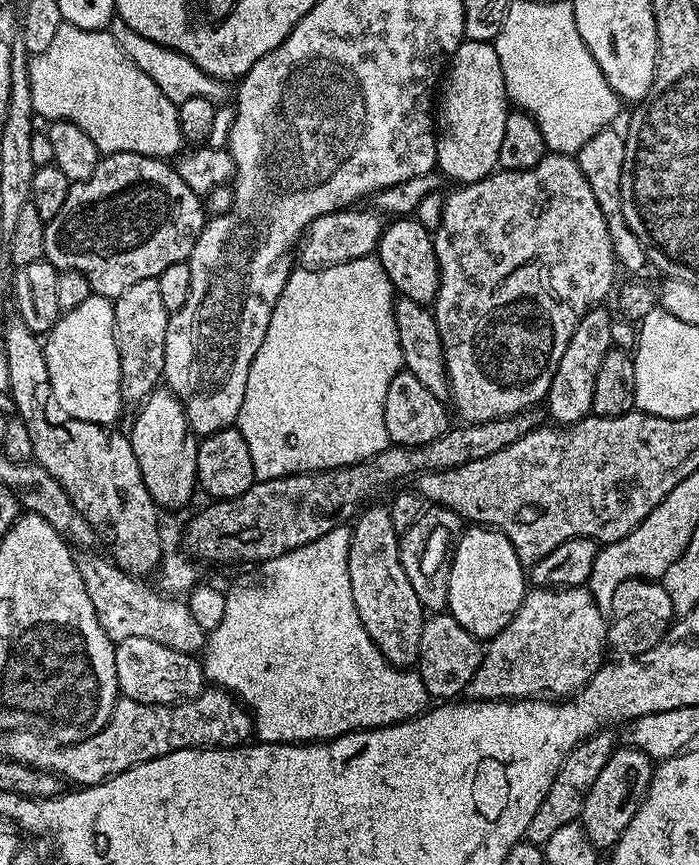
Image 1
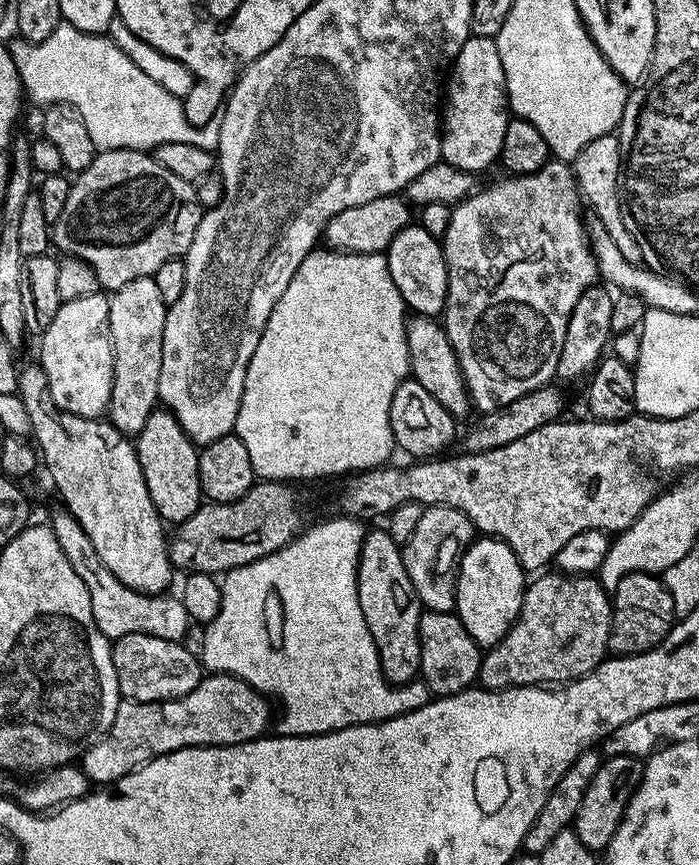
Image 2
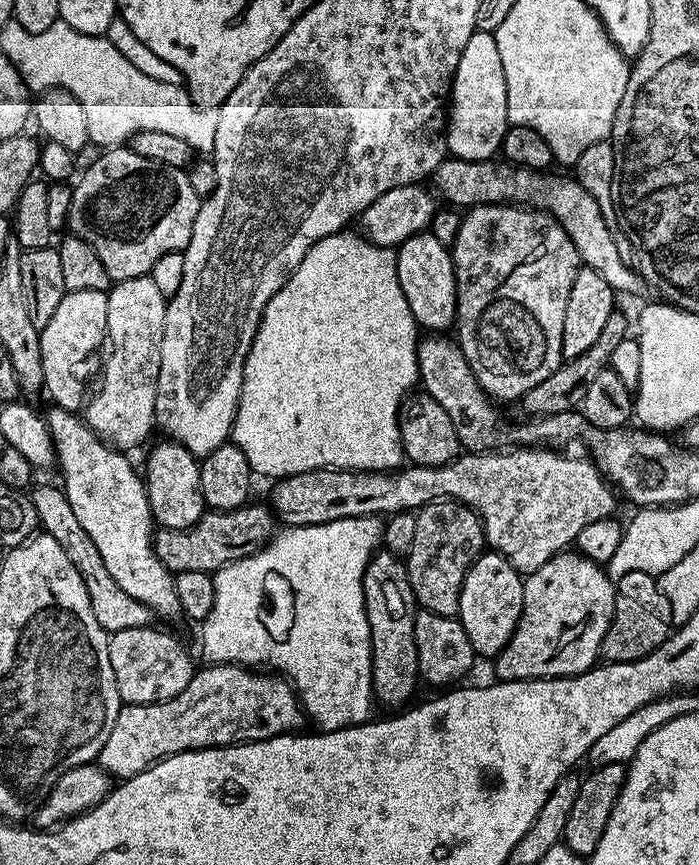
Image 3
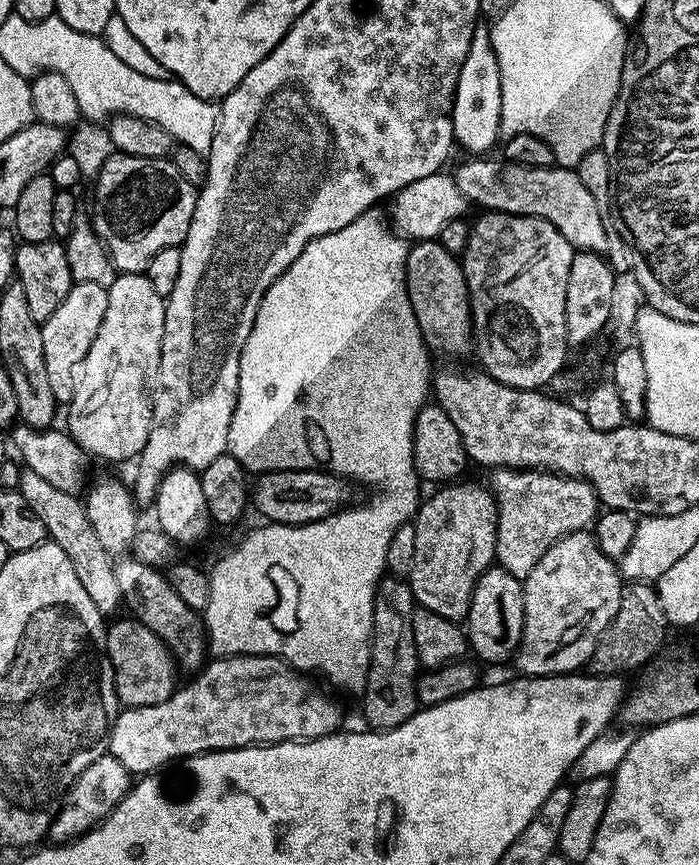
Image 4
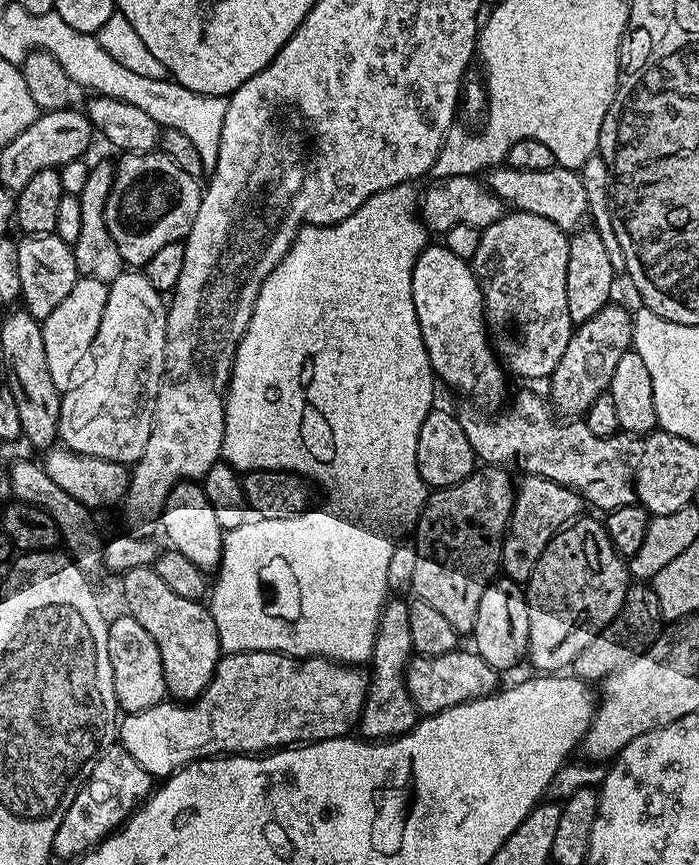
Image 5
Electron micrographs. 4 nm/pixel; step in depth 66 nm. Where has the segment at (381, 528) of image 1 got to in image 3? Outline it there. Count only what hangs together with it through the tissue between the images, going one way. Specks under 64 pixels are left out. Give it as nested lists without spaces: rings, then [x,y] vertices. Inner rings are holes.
[[[380,550],[372,557],[364,575],[364,605],[372,639],[372,694],[375,703],[392,708],[388,710],[403,709],[415,694],[416,684],[419,685],[421,679],[418,646],[414,646],[414,618],[418,605],[408,581],[405,561],[399,555]]]

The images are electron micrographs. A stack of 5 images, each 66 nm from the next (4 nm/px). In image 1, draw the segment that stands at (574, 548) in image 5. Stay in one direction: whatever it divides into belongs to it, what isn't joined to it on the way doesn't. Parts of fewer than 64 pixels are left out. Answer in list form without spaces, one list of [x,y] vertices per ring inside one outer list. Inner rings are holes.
[[[533,587],[525,595],[512,621],[497,636],[487,641],[482,662],[468,683],[467,695],[473,700],[510,700],[540,698],[545,694],[552,698],[564,698],[575,694],[605,663],[604,648],[606,649],[607,639],[608,620],[588,593],[587,587]]]

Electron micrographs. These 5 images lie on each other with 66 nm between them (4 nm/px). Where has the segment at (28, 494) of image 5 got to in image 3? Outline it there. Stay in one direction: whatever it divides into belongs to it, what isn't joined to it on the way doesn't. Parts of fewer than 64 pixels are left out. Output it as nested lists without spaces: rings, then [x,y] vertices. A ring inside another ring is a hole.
[[[44,484],[41,488],[33,487],[30,495],[40,519],[40,528],[52,536],[54,542],[62,546],[62,550],[66,550],[66,558],[70,558],[70,562],[74,562],[74,570],[82,574],[82,582],[86,582],[86,594],[90,594],[90,606],[94,606],[94,618],[98,618],[98,626],[102,626],[109,634],[118,630],[149,627],[154,620],[152,612],[142,606],[142,602],[134,602],[134,598],[130,598],[130,594],[126,594],[126,590],[122,590],[122,586],[110,578],[110,570],[106,570],[106,562],[102,562],[98,546],[94,546],[94,542],[90,542],[90,534],[82,530],[82,522],[78,522],[63,487]]]

